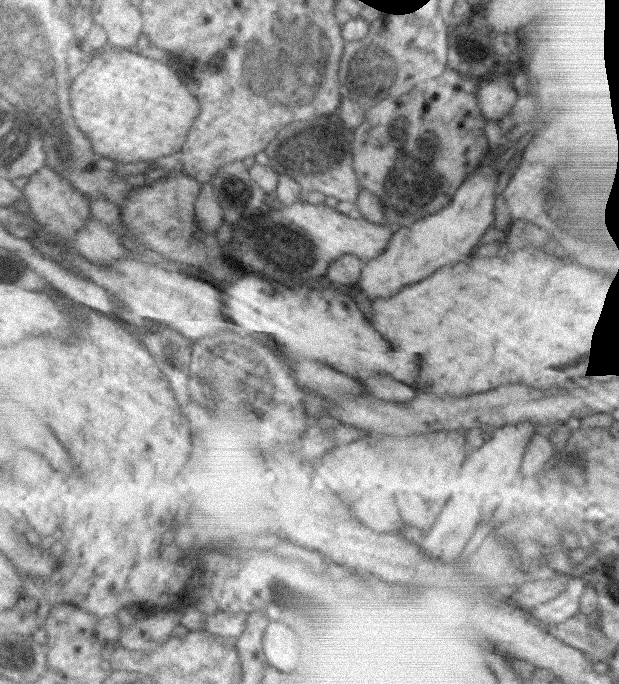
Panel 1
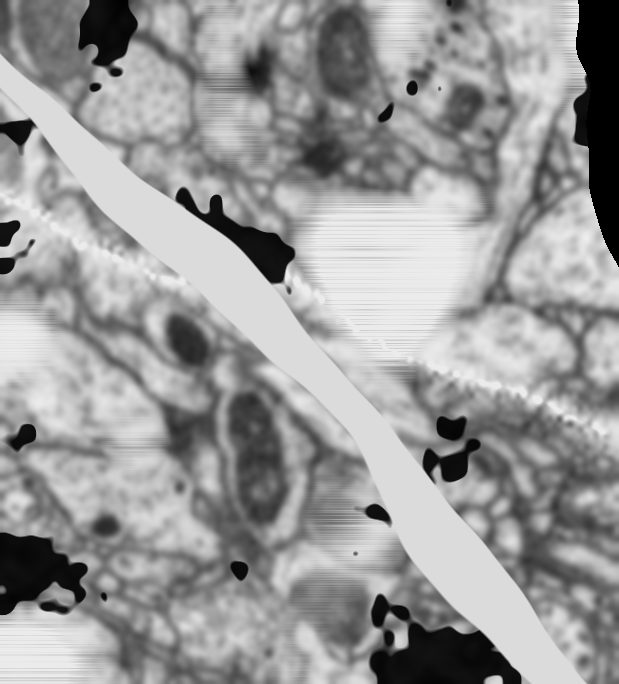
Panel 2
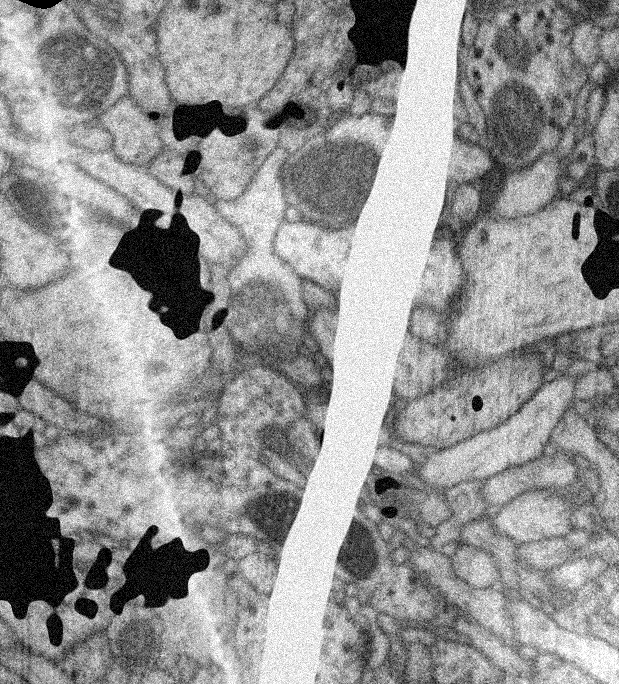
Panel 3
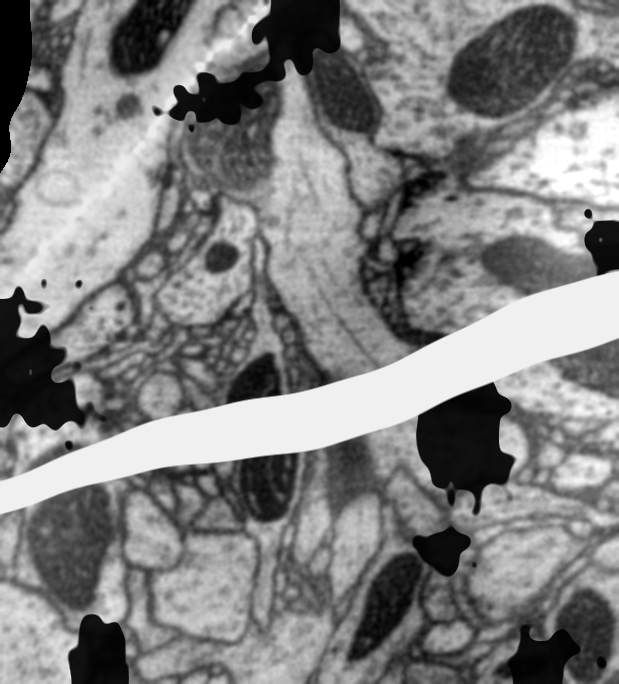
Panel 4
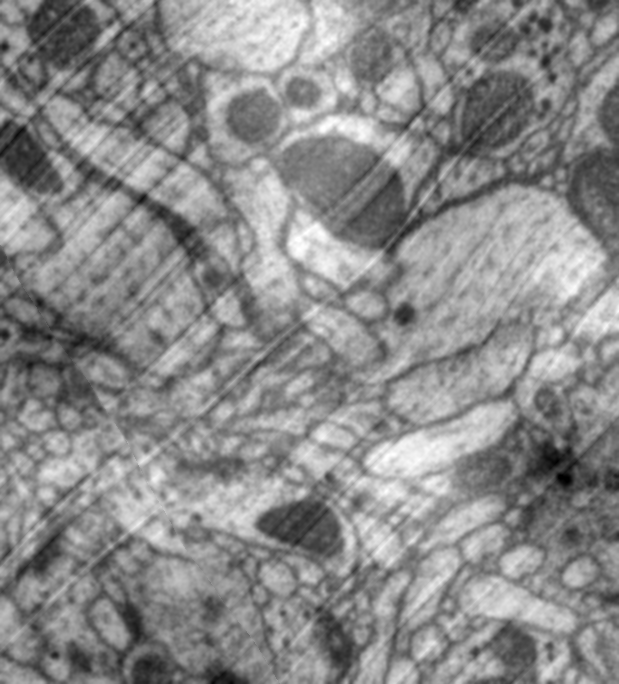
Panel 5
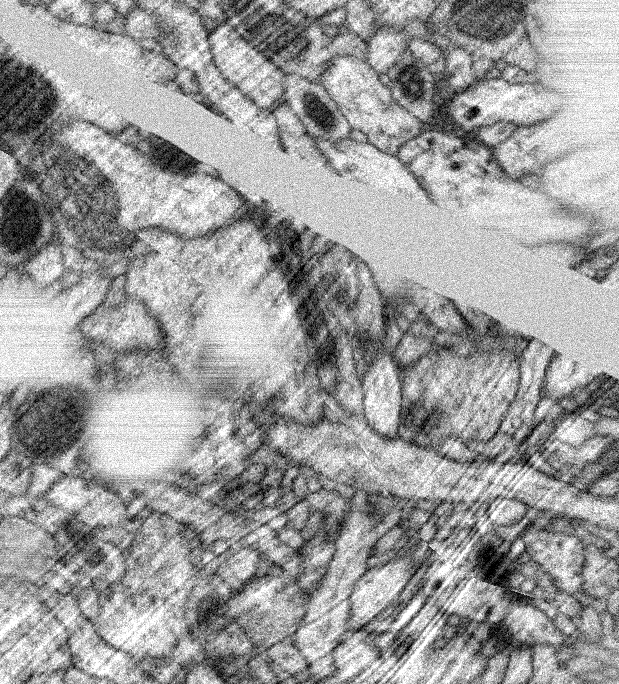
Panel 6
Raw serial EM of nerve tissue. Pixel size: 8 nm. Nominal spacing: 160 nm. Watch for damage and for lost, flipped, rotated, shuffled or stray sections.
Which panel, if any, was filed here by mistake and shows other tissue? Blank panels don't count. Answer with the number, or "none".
4

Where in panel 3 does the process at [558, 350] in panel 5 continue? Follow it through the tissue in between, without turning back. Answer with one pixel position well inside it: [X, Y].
[598, 386]

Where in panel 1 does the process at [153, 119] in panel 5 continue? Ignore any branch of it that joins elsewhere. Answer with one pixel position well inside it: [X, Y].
[97, 243]

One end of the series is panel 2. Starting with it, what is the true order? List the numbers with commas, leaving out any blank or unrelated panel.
2, 6, 1, 3, 5

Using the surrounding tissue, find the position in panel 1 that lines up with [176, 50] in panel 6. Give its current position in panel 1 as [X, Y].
[3, 207]

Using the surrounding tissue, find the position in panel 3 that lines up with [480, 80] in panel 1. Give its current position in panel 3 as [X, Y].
[581, 8]

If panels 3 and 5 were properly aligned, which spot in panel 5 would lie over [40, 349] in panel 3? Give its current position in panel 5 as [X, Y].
[70, 317]

